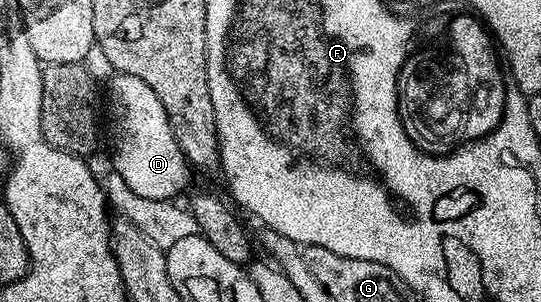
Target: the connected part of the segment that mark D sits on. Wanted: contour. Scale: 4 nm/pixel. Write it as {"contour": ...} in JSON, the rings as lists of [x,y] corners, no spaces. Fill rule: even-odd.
{"contour":[[[113,75],[107,81],[106,87],[108,87],[106,112],[107,115],[108,112],[112,115],[112,164],[116,167],[113,168],[115,175],[120,176],[122,182],[126,182],[126,186],[130,186],[130,190],[134,190],[134,194],[142,198],[175,201],[176,195],[188,184],[190,165],[174,138],[172,127],[166,118],[166,110],[162,110],[162,102],[158,102],[154,90],[150,90],[146,82],[133,76]]]}

